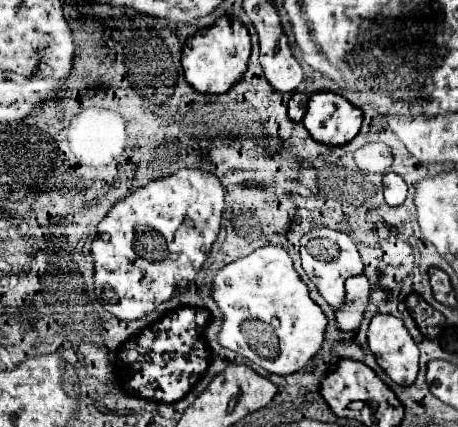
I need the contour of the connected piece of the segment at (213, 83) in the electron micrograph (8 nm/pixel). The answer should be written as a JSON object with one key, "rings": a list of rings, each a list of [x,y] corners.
{"rings":[[[219,19],[211,29],[189,37],[181,55],[181,65],[185,71],[185,79],[197,93],[221,95],[227,93],[233,85],[237,85],[241,77],[245,77],[249,55],[251,43],[247,29],[239,21]]]}

